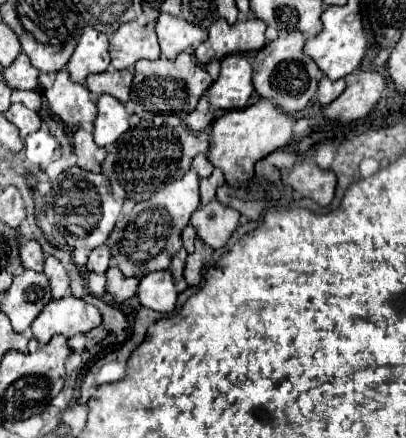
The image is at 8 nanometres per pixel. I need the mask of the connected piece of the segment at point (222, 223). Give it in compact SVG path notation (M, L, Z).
M212 200L192 214L190 224L196 228L200 240L204 240L212 248L222 248L232 236L232 232L238 228L238 220L240 214L234 208Z

